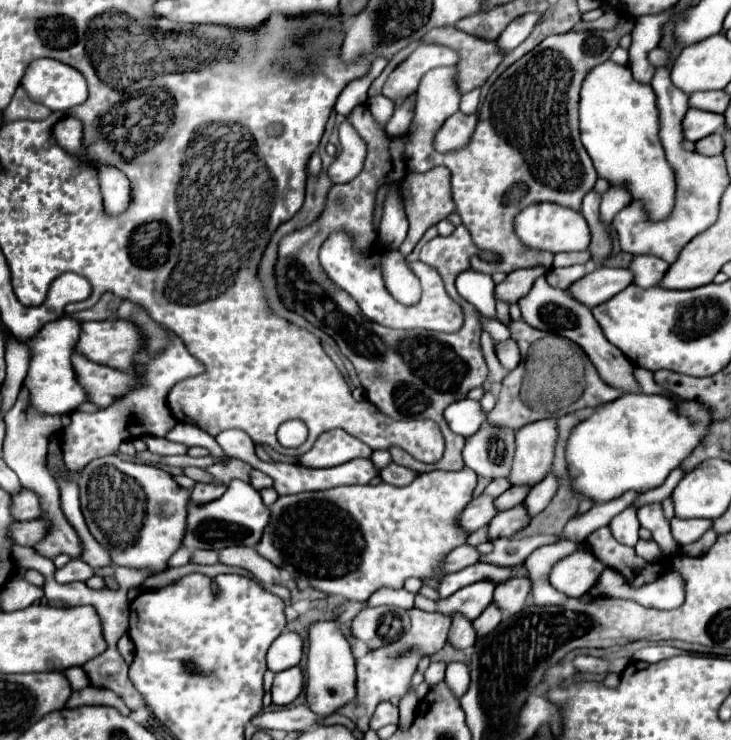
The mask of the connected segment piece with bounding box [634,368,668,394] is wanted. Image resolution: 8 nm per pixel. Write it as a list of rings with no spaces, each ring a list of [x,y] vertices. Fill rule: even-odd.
[[[636,368],[636,370],[634,370],[634,376],[636,376],[636,380],[638,380],[638,384],[640,384],[640,388],[642,388],[644,394],[668,394],[662,386],[658,386],[658,384],[654,382],[650,370]]]

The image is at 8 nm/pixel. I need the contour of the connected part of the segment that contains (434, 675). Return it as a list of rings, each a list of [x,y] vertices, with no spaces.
[[[432,662],[424,674],[424,680],[428,682],[428,686],[434,686],[438,680],[444,678],[446,672],[446,662]]]

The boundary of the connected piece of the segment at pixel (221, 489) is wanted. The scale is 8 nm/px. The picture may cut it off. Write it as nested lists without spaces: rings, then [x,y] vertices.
[[[198,482],[198,484],[192,488],[190,500],[192,500],[194,504],[206,504],[206,502],[210,502],[210,500],[220,498],[224,492],[226,492],[226,484],[220,484],[220,482],[218,482],[218,484],[216,484],[216,482],[204,484],[204,482]]]

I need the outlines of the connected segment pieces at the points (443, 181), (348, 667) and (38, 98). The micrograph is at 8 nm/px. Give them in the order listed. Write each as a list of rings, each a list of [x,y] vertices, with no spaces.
[[[438,166],[438,168],[424,172],[424,174],[414,174],[414,172],[408,174],[402,182],[402,198],[404,198],[410,230],[408,230],[404,244],[400,246],[400,254],[408,256],[414,250],[414,246],[418,244],[418,240],[424,236],[424,232],[430,226],[438,224],[440,220],[448,218],[456,208],[454,200],[452,200],[452,192],[450,192],[450,170],[444,166]]]
[[[316,622],[308,630],[308,666],[306,666],[306,702],[318,716],[330,716],[356,698],[356,670],[348,640],[336,630],[336,622]]]
[[[52,58],[34,60],[22,78],[22,86],[34,102],[60,112],[66,112],[88,98],[84,76],[76,68]]]

